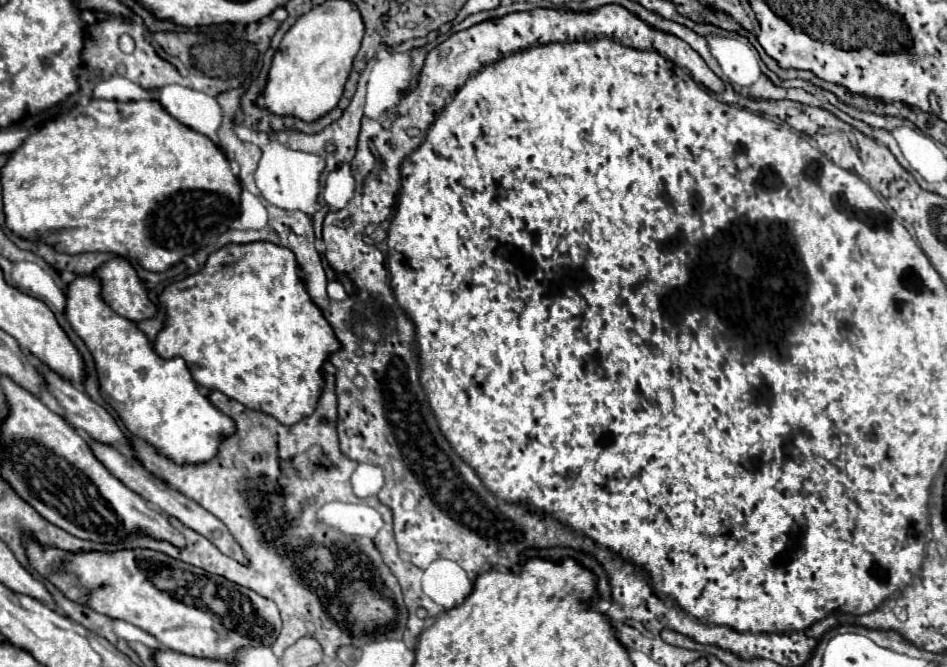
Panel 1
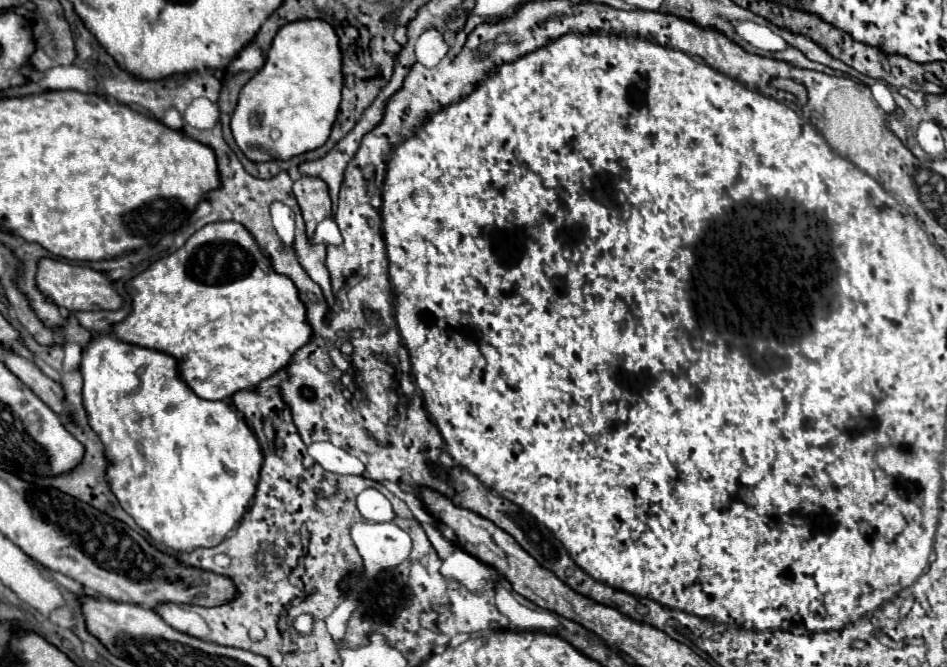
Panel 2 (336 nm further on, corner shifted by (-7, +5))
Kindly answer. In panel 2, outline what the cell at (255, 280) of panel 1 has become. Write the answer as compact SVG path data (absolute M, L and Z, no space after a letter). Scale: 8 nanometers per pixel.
M234 221L210 223L210 225L202 227L178 251L174 251L172 255L168 255L164 259L154 261L148 269L144 269L142 273L138 273L130 281L126 281L126 291L128 291L128 295L132 299L132 311L124 321L112 325L114 335L120 341L140 345L140 347L148 347L148 349L156 349L156 351L162 351L162 353L174 357L176 363L178 363L180 379L202 399L226 399L226 397L232 397L236 391L254 389L260 381L264 381L264 379L272 377L276 371L284 369L288 365L290 357L294 355L294 351L304 347L310 341L310 335L312 335L312 327L306 321L306 307L298 299L298 291L296 291L294 283L288 277L278 275L278 273L272 271L270 259L260 251L260 247L254 241L254 237L246 231L246 227L242 227L240 223L234 223Z

